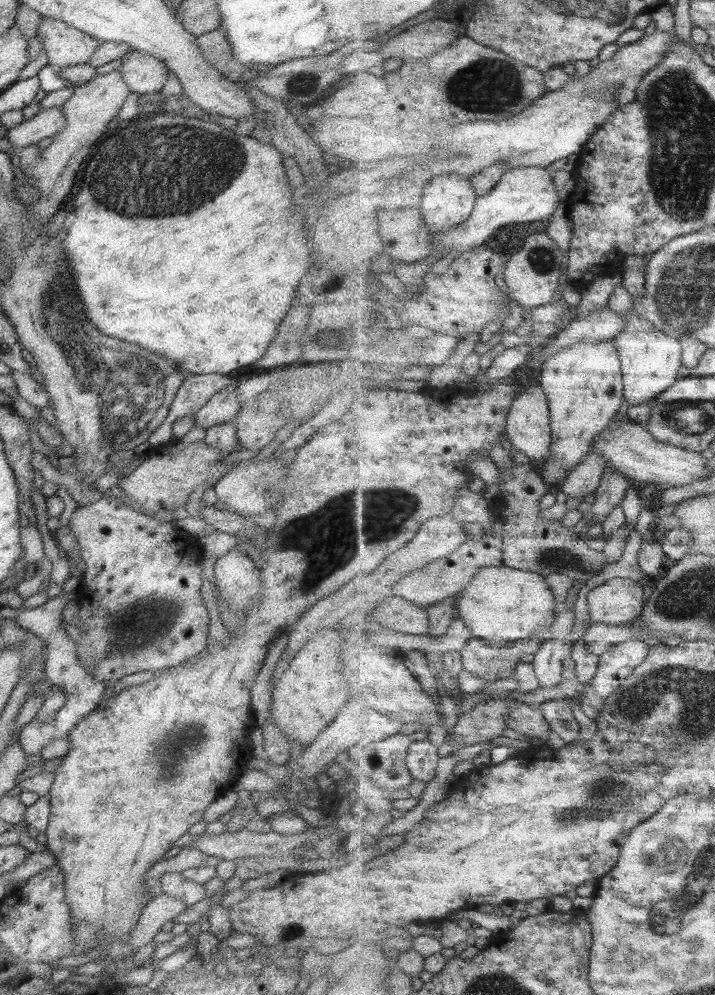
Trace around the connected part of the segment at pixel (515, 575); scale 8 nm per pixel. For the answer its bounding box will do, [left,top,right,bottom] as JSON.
[458,567,562,645]

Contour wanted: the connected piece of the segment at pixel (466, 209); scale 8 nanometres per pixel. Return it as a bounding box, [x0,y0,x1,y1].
[422,172,479,234]

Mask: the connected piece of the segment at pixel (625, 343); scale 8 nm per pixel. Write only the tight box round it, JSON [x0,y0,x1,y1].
[615,312,685,406]

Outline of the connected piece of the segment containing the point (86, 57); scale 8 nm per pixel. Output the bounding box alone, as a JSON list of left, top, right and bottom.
[36,17,101,69]

